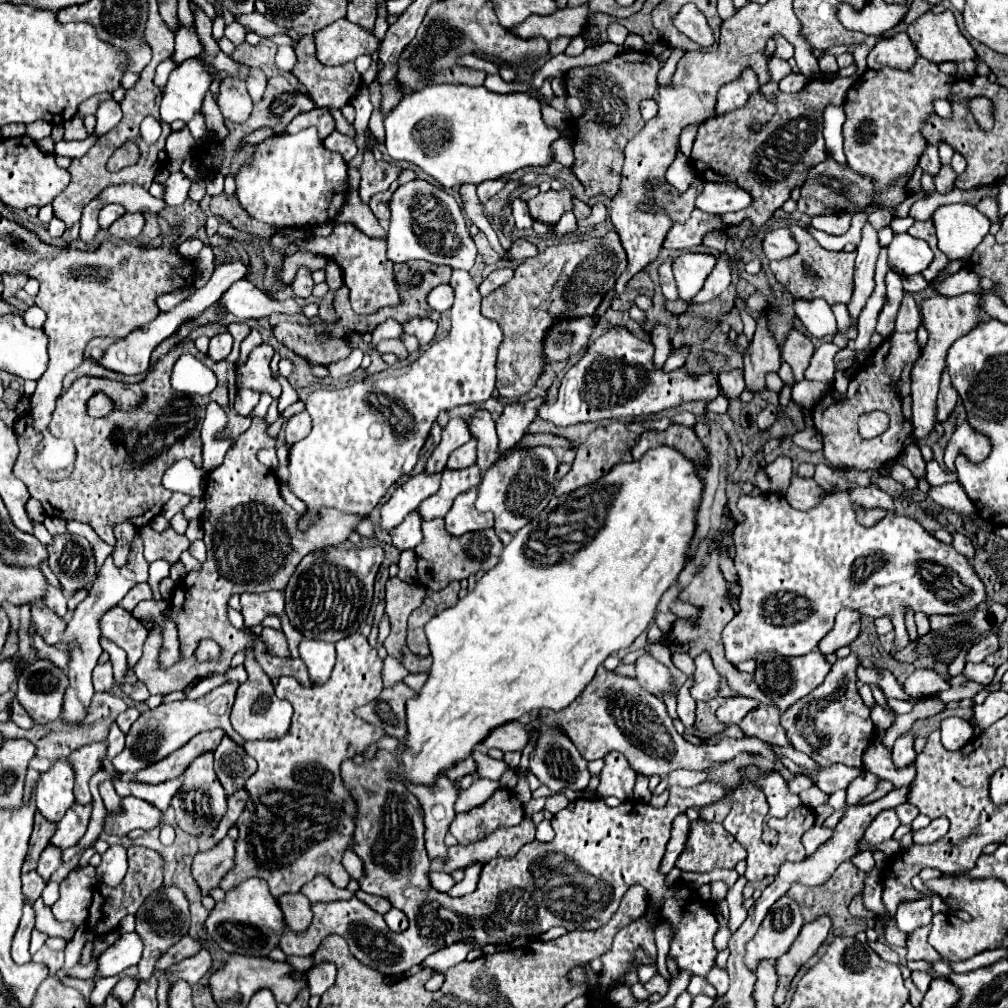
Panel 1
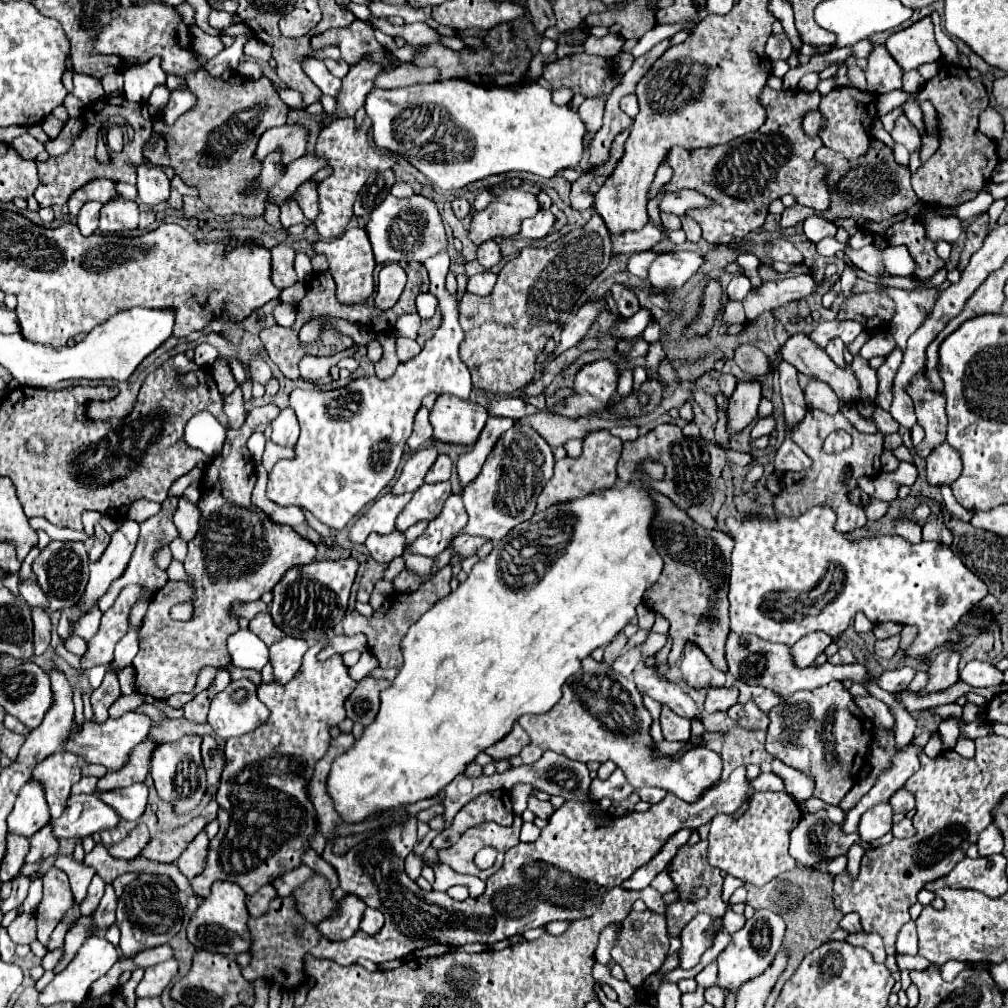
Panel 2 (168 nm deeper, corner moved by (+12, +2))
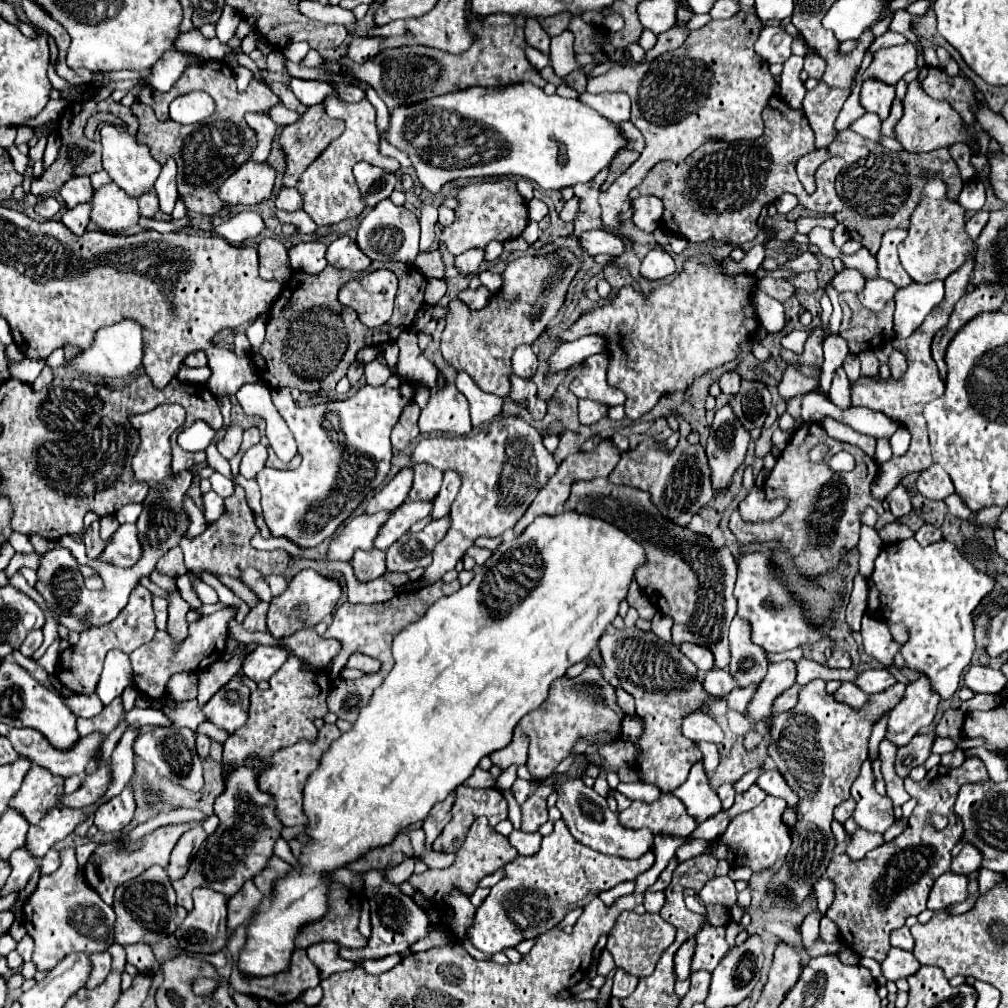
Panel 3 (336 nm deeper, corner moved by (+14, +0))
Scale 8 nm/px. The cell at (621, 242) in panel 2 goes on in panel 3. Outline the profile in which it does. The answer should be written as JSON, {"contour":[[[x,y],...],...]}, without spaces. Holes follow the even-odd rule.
{"contour":[[[590,230],[590,232],[584,232],[580,236],[580,242],[582,242],[582,248],[590,254],[608,254],[608,256],[620,256],[624,254],[626,250],[626,244],[624,244],[624,238],[620,236],[614,236],[606,230]]]}

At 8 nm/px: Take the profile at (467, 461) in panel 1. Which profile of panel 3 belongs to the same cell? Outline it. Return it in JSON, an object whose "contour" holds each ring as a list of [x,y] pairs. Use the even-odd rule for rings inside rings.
{"contour":[[[416,464],[414,466],[414,484],[412,492],[408,494],[410,500],[434,500],[440,492],[444,472],[430,466],[430,464]]]}

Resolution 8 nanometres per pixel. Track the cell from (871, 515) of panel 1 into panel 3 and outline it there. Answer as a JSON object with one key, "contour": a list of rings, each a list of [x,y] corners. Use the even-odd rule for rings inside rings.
{"contour":[[[804,422],[792,434],[764,486],[768,500],[786,498],[788,508],[778,518],[756,524],[742,520],[740,512],[734,510],[728,526],[740,544],[782,540],[782,544],[794,554],[800,572],[806,576],[816,576],[820,572],[826,572],[828,568],[836,568],[844,552],[858,544],[862,528],[860,518],[866,506],[872,506],[878,514],[884,512],[882,504],[874,502],[870,494],[870,484],[876,478],[876,472],[878,464],[874,464],[858,446],[830,438],[820,422]],[[820,442],[830,446],[830,456],[840,450],[850,452],[856,460],[856,468],[852,472],[832,472],[828,460],[812,464],[808,460],[808,450]]]}

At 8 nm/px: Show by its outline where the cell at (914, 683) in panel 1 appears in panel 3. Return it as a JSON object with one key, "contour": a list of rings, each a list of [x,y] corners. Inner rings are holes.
{"contour":[[[870,668],[860,672],[856,686],[862,688],[866,694],[876,694],[876,692],[884,692],[886,688],[894,686],[896,678],[886,670],[886,668]]]}

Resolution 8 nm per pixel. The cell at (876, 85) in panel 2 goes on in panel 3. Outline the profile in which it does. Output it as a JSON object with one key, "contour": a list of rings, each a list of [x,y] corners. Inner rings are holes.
{"contour":[[[868,78],[868,80],[862,84],[860,102],[862,102],[862,106],[864,106],[868,112],[876,112],[876,114],[880,114],[882,120],[886,120],[894,96],[896,96],[894,86],[886,84],[886,82],[882,82],[882,80],[876,80],[876,78]]]}

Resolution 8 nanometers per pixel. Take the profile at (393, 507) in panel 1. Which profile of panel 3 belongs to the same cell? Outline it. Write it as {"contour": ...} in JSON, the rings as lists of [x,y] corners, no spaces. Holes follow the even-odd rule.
{"contour":[[[376,512],[376,514],[360,514],[352,518],[340,534],[336,534],[328,548],[328,558],[338,562],[348,562],[354,550],[372,550],[374,538],[378,536],[382,524],[390,518],[392,512]]]}

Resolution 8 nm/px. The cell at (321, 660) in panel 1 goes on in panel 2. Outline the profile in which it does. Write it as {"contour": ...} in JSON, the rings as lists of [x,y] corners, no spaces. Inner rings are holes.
{"contour":[[[284,636],[280,642],[272,644],[270,646],[270,664],[272,664],[274,682],[286,684],[288,680],[292,680],[302,664],[302,656],[306,650],[308,650],[308,644],[292,636]]]}

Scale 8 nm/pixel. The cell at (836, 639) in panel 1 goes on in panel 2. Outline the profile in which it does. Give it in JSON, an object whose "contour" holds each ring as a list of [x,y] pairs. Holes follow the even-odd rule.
{"contour":[[[812,632],[808,636],[804,636],[800,642],[796,642],[792,646],[792,660],[796,662],[798,668],[804,666],[812,666],[816,656],[824,652],[824,648],[832,642],[832,638],[824,632]]]}

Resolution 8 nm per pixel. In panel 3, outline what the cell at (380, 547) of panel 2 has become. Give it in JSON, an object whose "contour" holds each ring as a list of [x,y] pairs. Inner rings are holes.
{"contour":[[[374,548],[374,550],[358,550],[352,556],[354,574],[358,580],[368,582],[376,580],[386,572],[386,552]]]}

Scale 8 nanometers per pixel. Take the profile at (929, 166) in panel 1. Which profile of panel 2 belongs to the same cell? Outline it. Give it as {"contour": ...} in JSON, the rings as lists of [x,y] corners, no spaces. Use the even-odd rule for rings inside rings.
{"contour":[[[904,114],[896,118],[896,124],[894,124],[890,136],[894,138],[894,142],[904,144],[910,152],[920,150],[920,134],[918,134],[918,130],[914,128],[914,124]]]}

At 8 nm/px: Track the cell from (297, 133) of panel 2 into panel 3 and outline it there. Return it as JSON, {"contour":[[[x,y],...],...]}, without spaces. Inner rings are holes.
{"contour":[[[246,160],[218,190],[218,196],[230,206],[258,204],[272,194],[272,186],[278,172],[270,162]]]}

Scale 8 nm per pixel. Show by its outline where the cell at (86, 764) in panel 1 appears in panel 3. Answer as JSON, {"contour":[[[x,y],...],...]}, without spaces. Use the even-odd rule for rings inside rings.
{"contour":[[[32,766],[22,782],[22,788],[10,800],[12,808],[20,808],[20,812],[30,820],[30,824],[38,824],[42,816],[60,802],[64,794],[64,778],[50,774],[46,768]]]}

